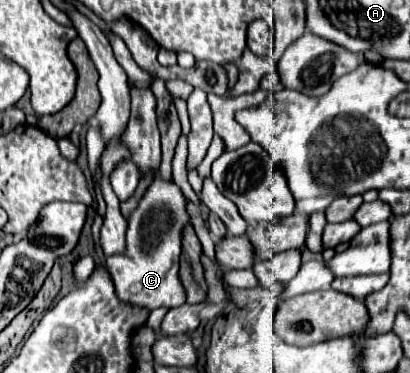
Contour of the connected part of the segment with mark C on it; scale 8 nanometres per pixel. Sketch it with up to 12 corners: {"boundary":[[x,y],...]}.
{"boundary":[[160,176],[106,260],[122,302],[176,308],[186,198]]}

